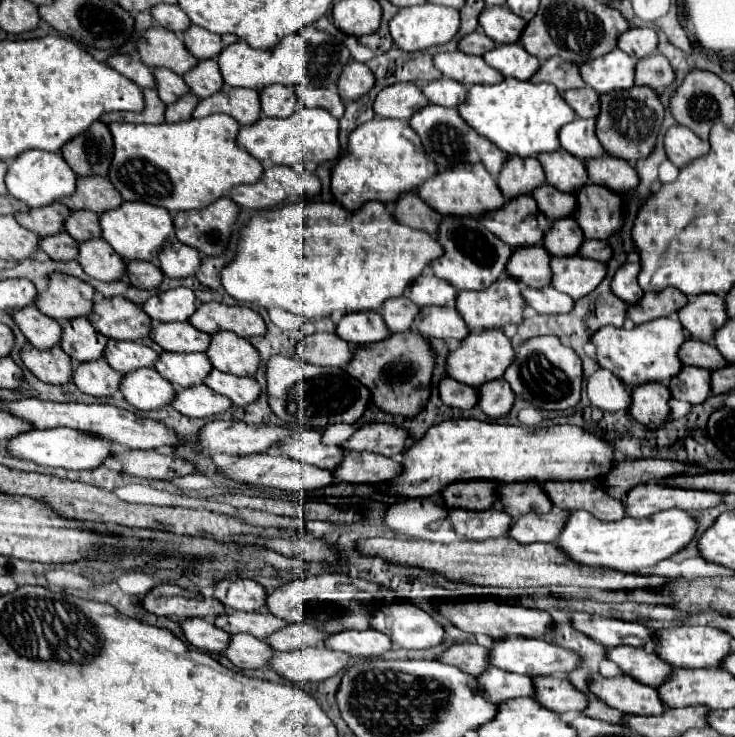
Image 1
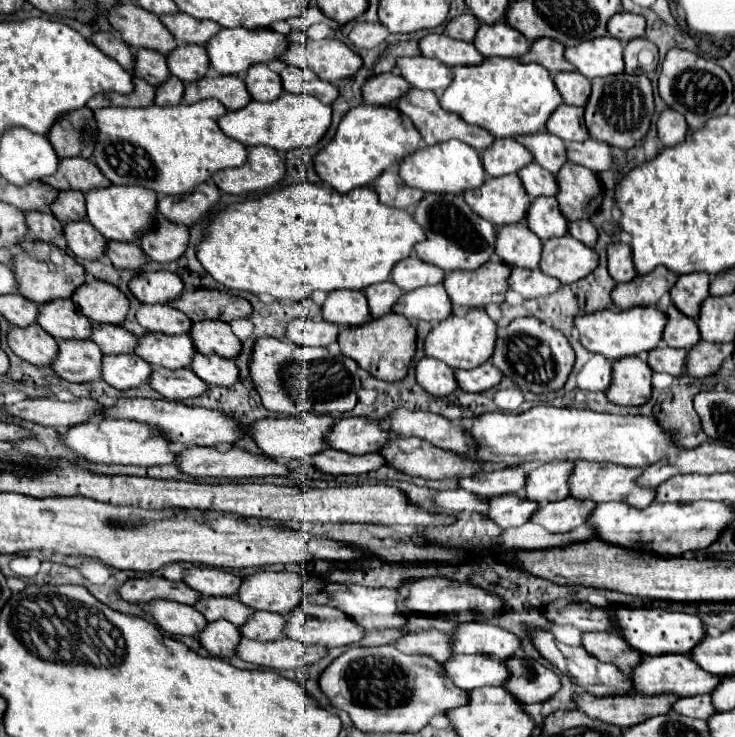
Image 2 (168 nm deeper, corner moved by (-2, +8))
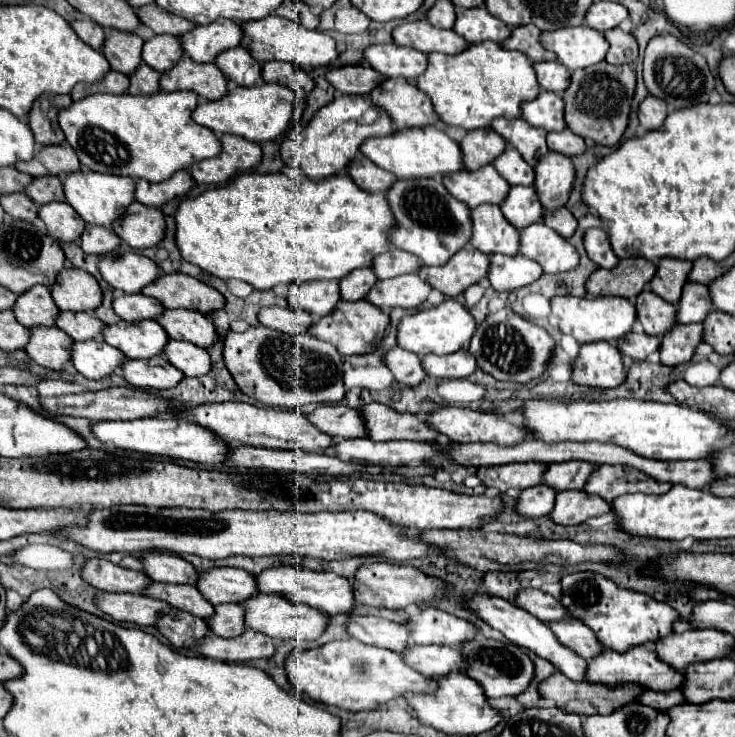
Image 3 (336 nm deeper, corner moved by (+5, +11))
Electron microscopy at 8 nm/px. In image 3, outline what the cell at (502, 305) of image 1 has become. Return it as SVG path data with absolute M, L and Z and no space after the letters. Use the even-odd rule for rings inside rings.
M461 250L443 266L421 266L419 276L449 298L461 296L469 286L489 274L489 256L479 250Z

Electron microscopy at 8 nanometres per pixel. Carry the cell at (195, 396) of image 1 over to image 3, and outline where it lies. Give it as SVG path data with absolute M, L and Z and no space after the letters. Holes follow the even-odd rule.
M153 356L149 360L125 360L123 374L135 388L155 388L169 390L175 388L185 376L181 370L173 368L165 356Z

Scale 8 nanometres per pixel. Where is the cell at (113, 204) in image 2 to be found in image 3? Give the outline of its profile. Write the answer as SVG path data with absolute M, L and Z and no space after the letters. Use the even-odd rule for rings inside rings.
M91 170L73 172L63 178L65 198L67 204L73 206L73 210L87 222L95 226L111 228L115 220L125 216L125 208L135 202L135 180L127 176L113 176L113 174L99 174Z

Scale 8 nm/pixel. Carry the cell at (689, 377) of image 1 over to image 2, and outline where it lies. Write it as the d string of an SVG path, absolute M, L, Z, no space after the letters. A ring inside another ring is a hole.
M656 347L654 351L648 351L648 365L652 371L662 371L670 375L680 375L684 371L684 349L672 349L672 347Z

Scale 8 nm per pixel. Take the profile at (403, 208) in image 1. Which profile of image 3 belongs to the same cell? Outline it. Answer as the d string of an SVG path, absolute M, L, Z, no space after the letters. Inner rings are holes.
M359 156L353 160L353 164L349 166L349 176L365 192L387 192L397 182L391 172L385 172L367 156Z

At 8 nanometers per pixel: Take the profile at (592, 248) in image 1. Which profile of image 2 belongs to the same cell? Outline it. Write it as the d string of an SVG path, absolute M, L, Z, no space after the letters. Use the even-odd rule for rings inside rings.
M582 219L582 221L570 221L570 223L568 223L568 233L570 233L574 239L582 241L584 245L588 245L588 247L594 247L594 243L596 243L596 239L598 239L594 225L592 225L590 221L586 221L586 219Z

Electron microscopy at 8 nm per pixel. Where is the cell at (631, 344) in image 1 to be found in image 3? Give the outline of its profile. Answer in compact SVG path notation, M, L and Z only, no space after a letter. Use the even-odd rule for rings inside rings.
M557 296L551 300L551 312L559 318L559 328L563 334L571 334L579 344L589 344L595 340L621 340L633 330L637 320L637 310L633 302L619 296L603 298L575 298L575 296Z

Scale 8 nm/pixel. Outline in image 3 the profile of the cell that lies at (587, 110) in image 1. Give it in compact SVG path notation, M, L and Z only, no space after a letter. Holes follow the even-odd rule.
M533 62L533 68L537 72L537 80L539 80L541 90L563 94L565 88L569 88L571 72L563 64L559 64L559 62Z

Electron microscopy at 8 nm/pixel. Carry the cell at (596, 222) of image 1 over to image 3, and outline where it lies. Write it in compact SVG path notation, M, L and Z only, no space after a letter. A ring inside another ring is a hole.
M547 152L535 166L535 190L545 210L563 208L571 196L575 168L569 156Z

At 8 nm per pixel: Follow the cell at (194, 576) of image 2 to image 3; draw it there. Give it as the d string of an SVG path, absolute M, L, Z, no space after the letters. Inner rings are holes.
M149 552L149 554L143 554L143 564L145 564L145 574L153 582L195 586L199 580L197 568L191 562L183 560L181 556Z

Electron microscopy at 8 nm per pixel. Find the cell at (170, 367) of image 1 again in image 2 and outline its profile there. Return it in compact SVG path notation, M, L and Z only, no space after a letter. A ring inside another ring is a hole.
M150 331L138 337L134 353L152 367L182 369L188 367L196 349L192 347L192 339L188 339L188 335L164 335Z

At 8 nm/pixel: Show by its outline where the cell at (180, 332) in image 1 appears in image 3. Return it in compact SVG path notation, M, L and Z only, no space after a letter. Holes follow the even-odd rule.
M121 294L113 300L113 310L125 322L141 322L141 320L157 320L165 310L163 304L145 294Z

